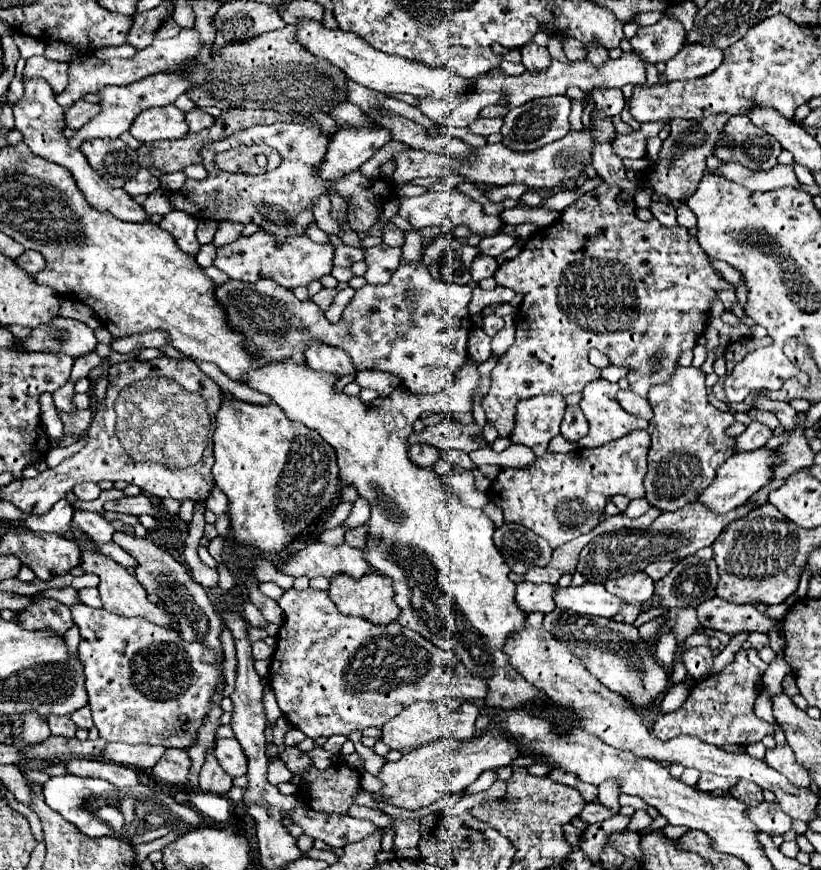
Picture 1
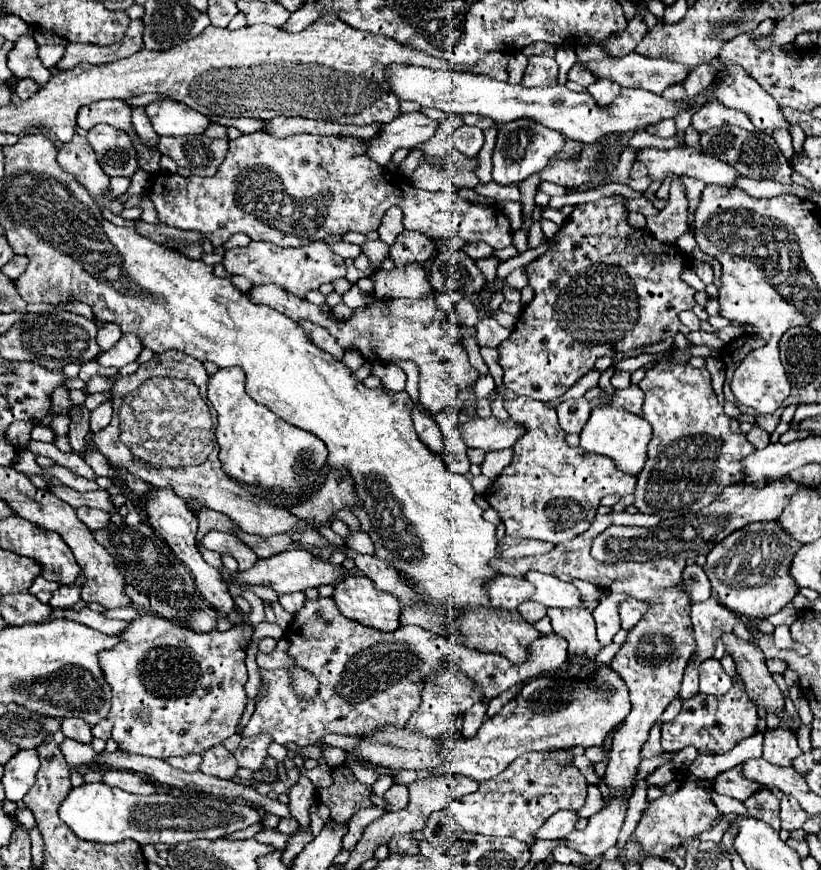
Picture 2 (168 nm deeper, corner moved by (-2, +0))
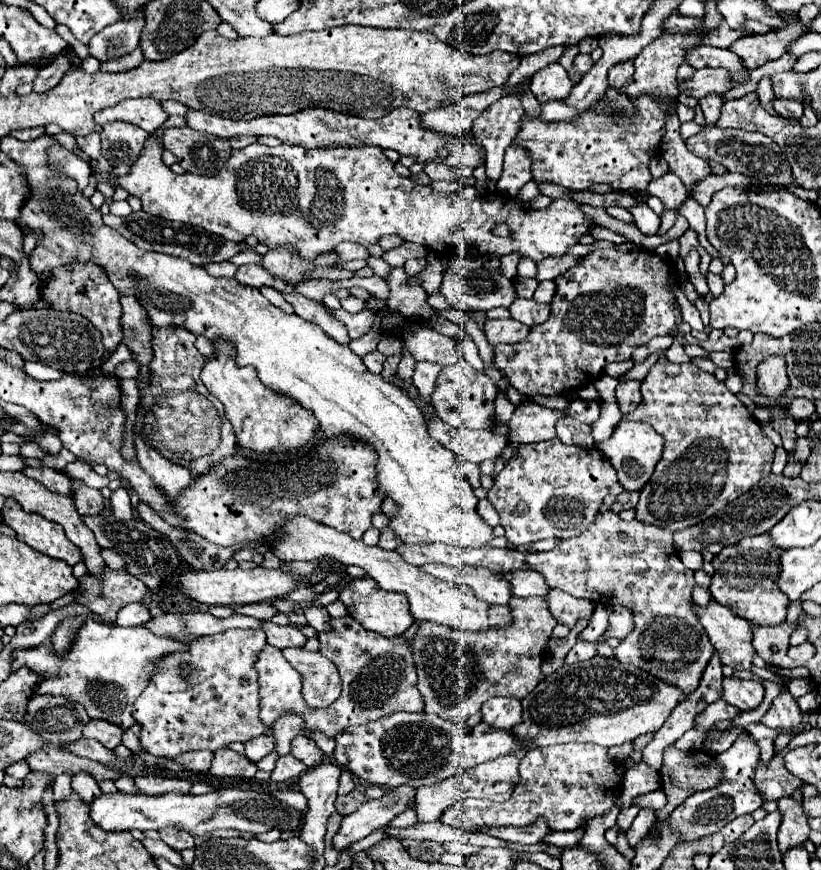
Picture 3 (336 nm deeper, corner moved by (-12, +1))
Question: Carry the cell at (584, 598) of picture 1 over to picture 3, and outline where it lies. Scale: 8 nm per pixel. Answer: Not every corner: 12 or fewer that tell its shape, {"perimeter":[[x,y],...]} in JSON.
{"perimeter":[[538,571],[500,575],[516,597],[544,597],[550,591]]}

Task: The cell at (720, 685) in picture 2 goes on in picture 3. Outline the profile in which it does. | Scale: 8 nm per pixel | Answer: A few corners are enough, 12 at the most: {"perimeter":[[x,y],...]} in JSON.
{"perimeter":[[724,677],[722,699],[740,711],[764,699],[760,681]]}

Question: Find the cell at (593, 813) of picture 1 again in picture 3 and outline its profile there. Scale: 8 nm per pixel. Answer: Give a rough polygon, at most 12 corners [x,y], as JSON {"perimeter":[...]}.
{"perimeter":[[542,819],[526,827],[488,827],[486,833],[522,845],[538,843],[550,829]]}

